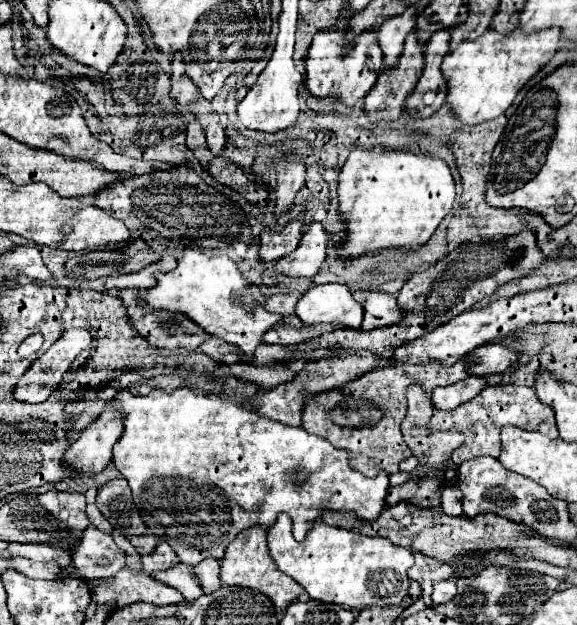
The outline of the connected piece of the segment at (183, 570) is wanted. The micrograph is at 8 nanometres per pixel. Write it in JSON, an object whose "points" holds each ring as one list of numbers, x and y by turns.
{"points":[[179,563,167,570,159,570,153,576,159,578,163,584,177,588,187,601,193,601,193,598,203,596,203,588,201,588,197,576,193,574,191,566]]}

